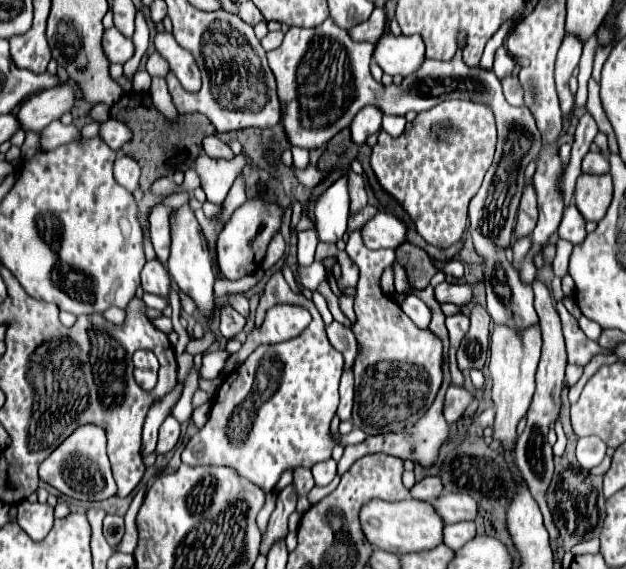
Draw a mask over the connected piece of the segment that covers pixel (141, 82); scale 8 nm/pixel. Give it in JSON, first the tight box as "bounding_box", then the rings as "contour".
{"bounding_box":[133,70,151,92],"contour":[[[146,70],[137,71],[133,78],[133,90],[147,92],[150,89],[151,76]]]}

